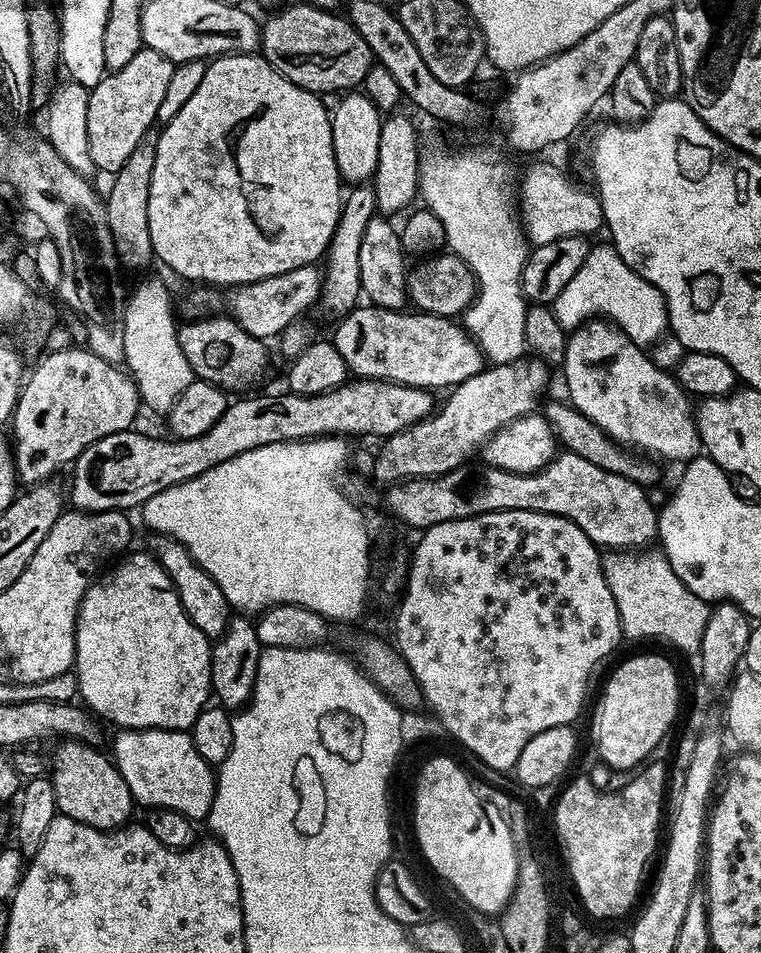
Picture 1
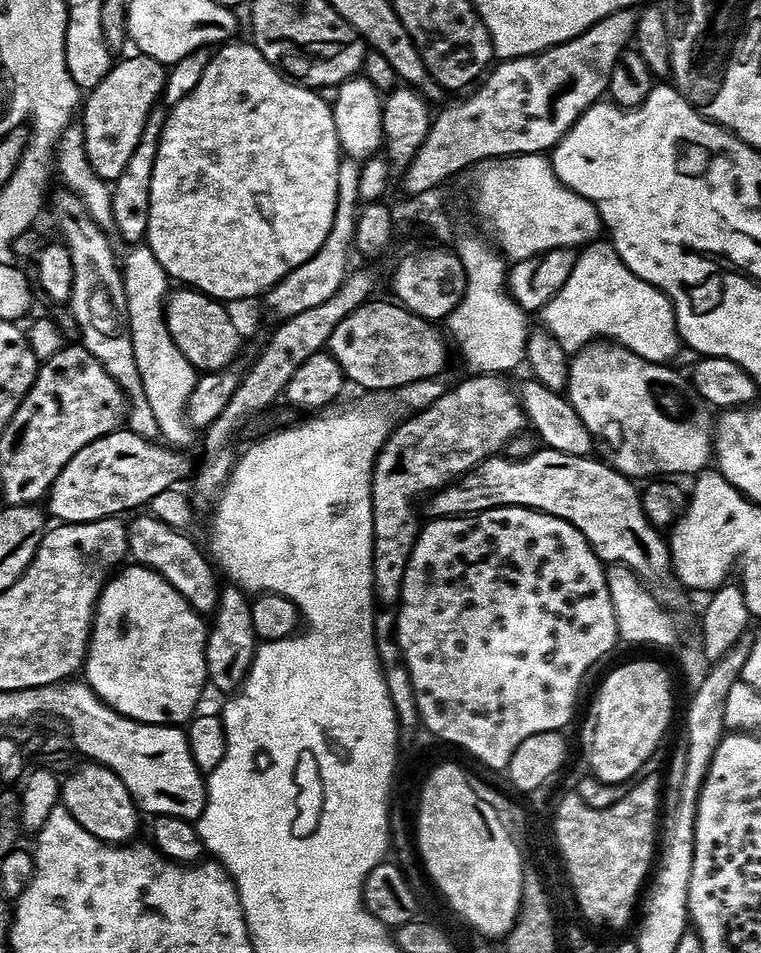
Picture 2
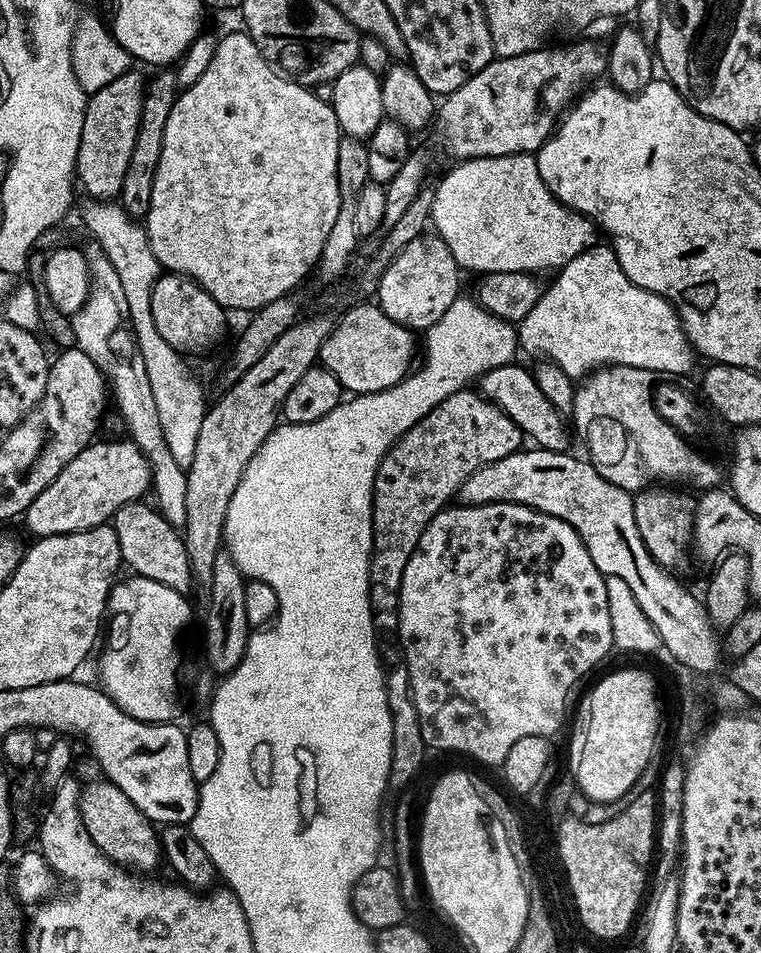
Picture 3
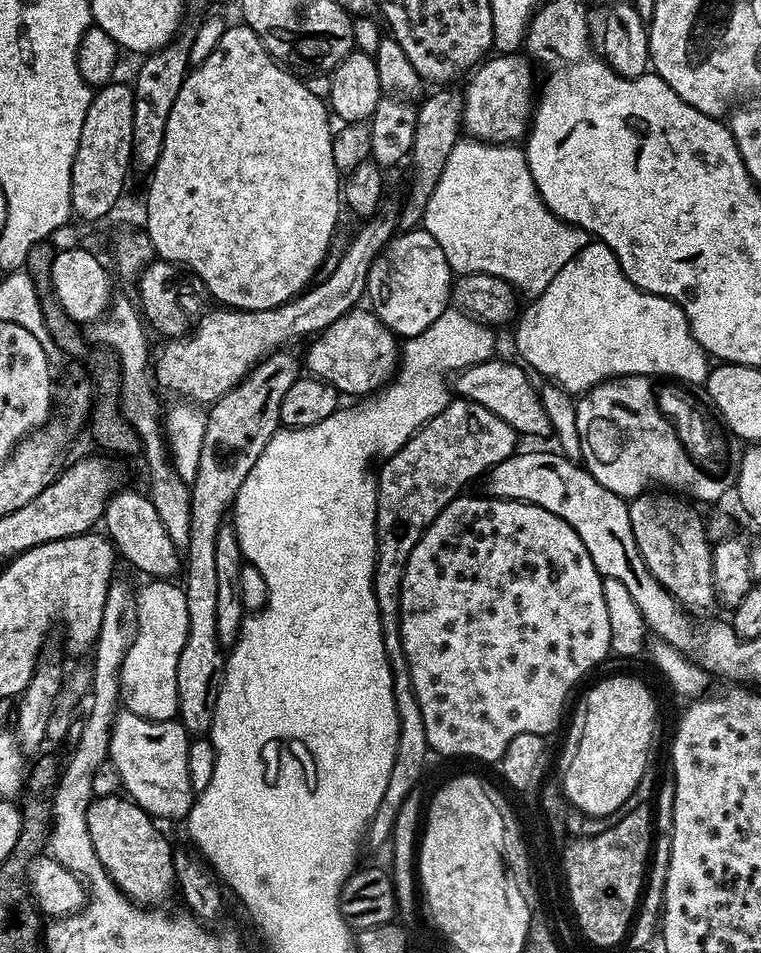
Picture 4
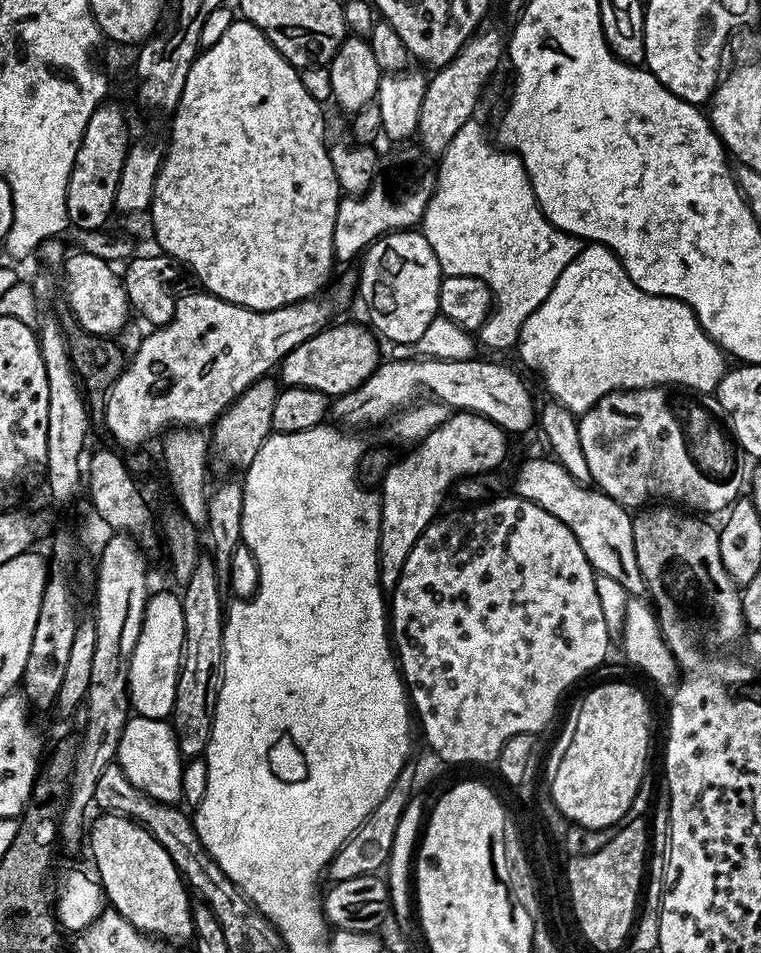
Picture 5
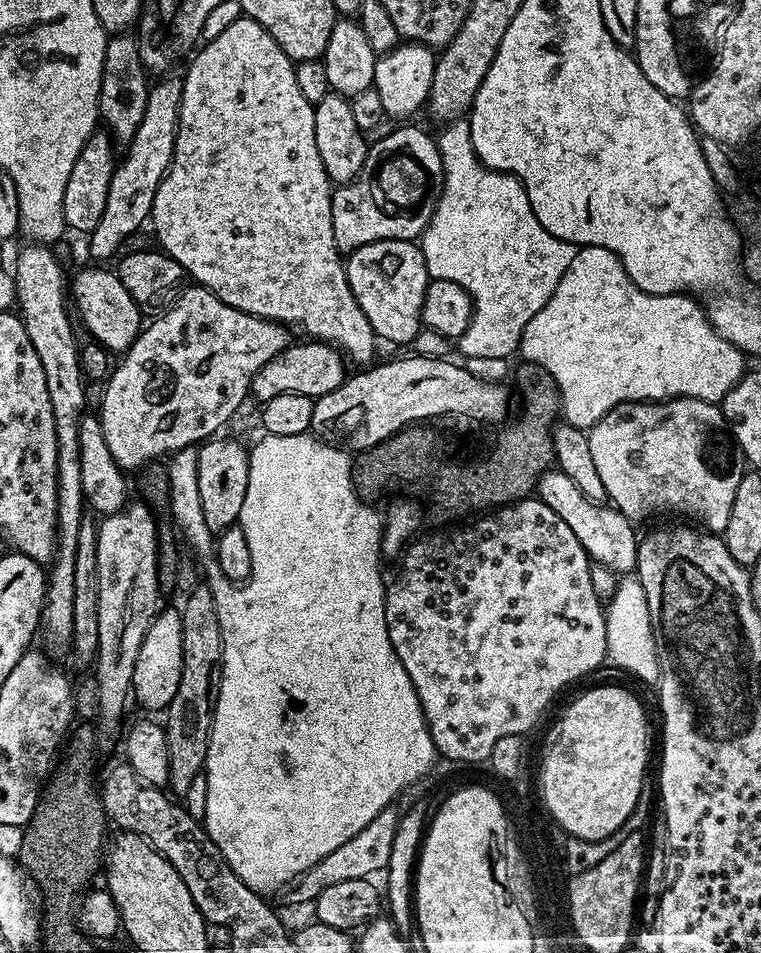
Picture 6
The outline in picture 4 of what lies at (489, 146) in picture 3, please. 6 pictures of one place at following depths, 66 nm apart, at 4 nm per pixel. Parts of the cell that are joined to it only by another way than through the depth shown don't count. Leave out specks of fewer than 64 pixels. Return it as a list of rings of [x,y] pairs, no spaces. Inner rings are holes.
[[[506,52],[503,54],[489,55],[467,77],[466,83],[468,85],[462,88],[464,98],[464,122],[462,128],[471,139],[481,140],[490,144],[515,145],[527,137],[534,111],[532,68],[534,69],[533,61],[527,55],[521,54],[520,52]]]

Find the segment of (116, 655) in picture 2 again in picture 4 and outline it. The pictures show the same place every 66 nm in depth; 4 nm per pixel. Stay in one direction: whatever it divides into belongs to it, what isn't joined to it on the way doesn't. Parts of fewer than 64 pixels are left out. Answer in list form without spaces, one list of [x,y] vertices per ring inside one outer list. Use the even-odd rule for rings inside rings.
[[[149,579],[136,592],[136,637],[120,667],[120,699],[125,709],[147,720],[164,721],[178,714],[178,658],[188,633],[186,594],[171,579]]]

